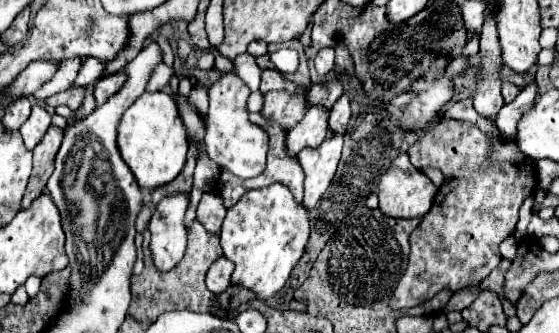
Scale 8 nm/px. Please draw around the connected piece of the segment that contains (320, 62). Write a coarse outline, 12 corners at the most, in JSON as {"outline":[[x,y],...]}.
{"outline":[[324,48],[316,54],[314,66],[320,76],[334,68],[334,50]]}

